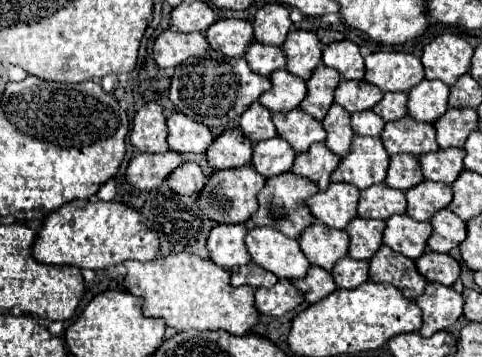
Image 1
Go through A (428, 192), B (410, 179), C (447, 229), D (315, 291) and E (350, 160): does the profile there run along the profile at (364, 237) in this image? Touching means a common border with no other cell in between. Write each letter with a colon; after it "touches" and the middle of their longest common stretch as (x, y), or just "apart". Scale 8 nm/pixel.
A: apart
B: apart
C: apart
D: apart
E: apart

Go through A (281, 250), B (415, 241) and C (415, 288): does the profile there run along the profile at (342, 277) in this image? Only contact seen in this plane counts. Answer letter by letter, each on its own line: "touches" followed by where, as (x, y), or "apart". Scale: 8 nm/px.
A: apart
B: apart
C: touches (368, 270)

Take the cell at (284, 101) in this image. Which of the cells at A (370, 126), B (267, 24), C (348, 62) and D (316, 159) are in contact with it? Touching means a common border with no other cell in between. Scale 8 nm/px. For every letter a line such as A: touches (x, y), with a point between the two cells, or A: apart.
A: apart
B: apart
C: apart
D: apart

